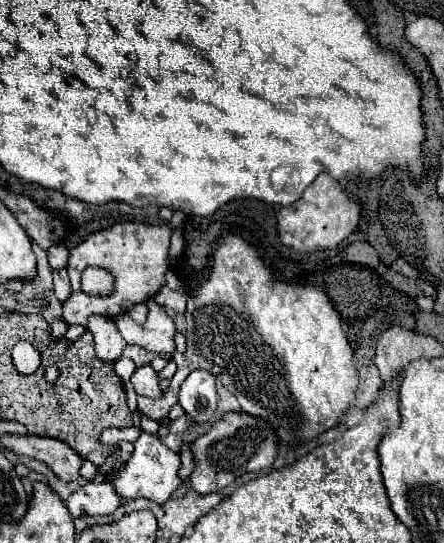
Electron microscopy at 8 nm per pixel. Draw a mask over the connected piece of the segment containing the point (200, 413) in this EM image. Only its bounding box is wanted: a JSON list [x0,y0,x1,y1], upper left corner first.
[179,369,217,427]

